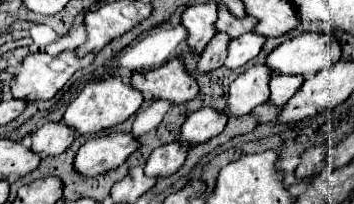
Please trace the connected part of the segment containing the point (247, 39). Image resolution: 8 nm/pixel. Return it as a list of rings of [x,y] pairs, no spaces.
[[[253,31],[241,35],[239,39],[233,39],[229,43],[229,53],[227,53],[227,59],[225,59],[225,67],[227,69],[243,67],[247,61],[251,61],[253,57],[259,55],[263,43],[265,43],[265,39],[261,35],[255,35]]]

